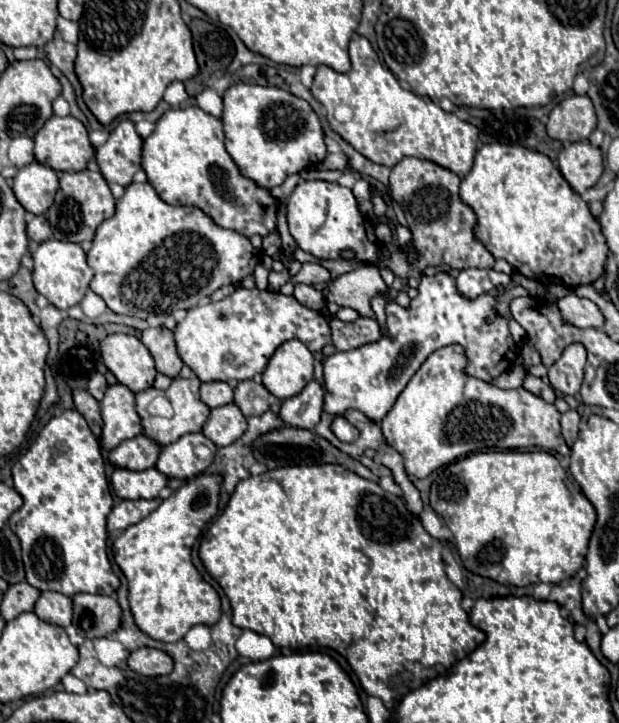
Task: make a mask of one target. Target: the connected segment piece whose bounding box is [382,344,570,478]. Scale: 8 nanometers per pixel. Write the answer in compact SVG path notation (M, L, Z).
M444 346L430 354L426 362L420 366L420 370L412 376L412 380L406 384L402 394L398 396L392 410L382 420L382 434L386 442L396 448L402 458L406 472L416 478L426 478L436 468L454 462L460 456L466 456L474 450L514 450L514 448L542 448L552 450L562 456L570 454L570 448L566 446L562 434L560 434L560 412L554 404L544 402L540 396L528 392L526 388L516 390L502 390L494 384L488 384L484 380L472 378L464 374L468 364L468 358L464 354L462 346Z

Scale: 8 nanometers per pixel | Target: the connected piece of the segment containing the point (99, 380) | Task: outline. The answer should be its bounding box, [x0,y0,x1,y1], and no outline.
[88,374,106,400]

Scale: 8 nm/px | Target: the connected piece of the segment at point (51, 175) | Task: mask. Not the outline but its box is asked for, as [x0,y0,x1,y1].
[14,162,58,214]

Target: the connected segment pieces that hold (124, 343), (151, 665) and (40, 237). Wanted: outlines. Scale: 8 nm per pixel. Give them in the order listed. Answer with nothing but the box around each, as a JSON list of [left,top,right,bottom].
[[102,334,156,392],[128,648,174,676],[28,216,52,242]]

